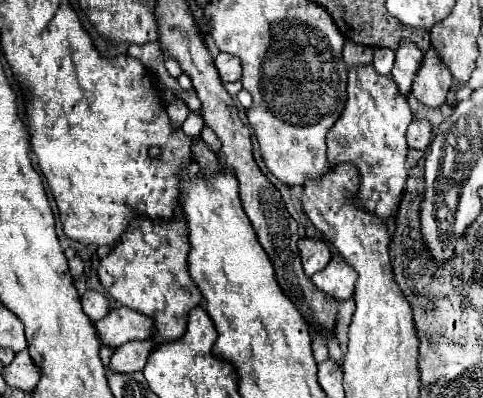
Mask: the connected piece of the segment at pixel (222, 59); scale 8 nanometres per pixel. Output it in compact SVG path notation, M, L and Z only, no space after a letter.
M220 52L216 56L214 64L216 64L216 70L218 70L218 74L220 74L224 84L240 80L240 76L242 76L240 74L240 58L236 58L232 54L226 54L226 52Z

